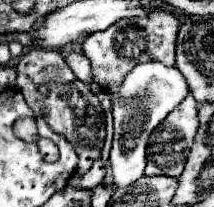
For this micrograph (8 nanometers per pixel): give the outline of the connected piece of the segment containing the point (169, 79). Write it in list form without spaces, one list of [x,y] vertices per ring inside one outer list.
[[[148,61],[136,65],[122,81],[120,91],[110,95],[112,113],[114,113],[114,145],[110,153],[110,165],[114,171],[116,187],[128,187],[144,175],[146,167],[146,145],[148,137],[166,115],[184,101],[190,93],[184,75],[176,67],[166,67],[158,61]]]

